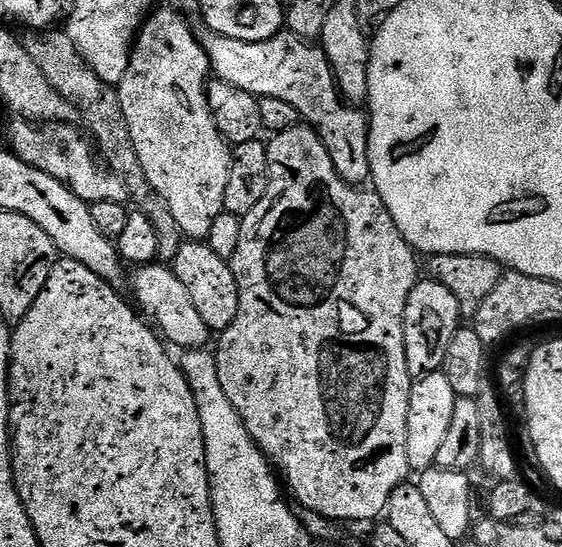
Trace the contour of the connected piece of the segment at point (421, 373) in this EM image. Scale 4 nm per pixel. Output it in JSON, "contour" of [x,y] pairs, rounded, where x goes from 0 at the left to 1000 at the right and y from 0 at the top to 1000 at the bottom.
{"contour":[[[767,506],[749,508],[730,536],[730,550],[722,550],[719,581],[722,667],[730,675],[735,695],[758,689],[788,673],[794,638],[801,638],[801,623],[808,623],[808,609],[820,594],[822,578],[808,536],[801,536],[794,521],[776,516]]]}

